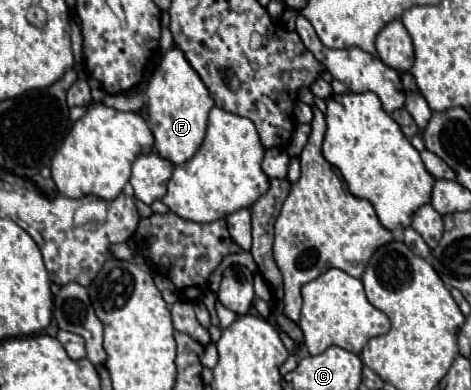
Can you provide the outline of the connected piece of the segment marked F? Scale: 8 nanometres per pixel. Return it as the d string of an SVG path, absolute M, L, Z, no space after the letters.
M171 47L161 57L159 67L149 79L147 85L147 107L149 107L149 127L155 135L155 149L159 157L171 161L173 165L181 165L191 159L199 145L203 143L207 129L209 109L215 105L201 77L197 77L195 69L185 61L183 53L177 47Z

